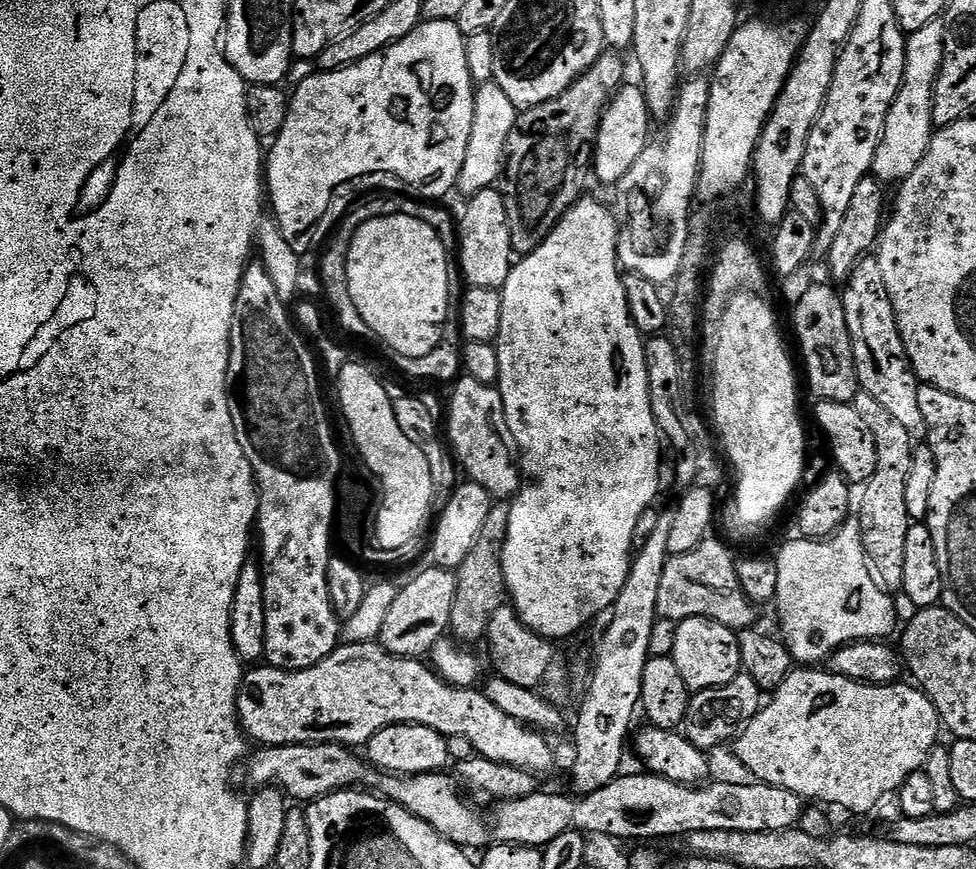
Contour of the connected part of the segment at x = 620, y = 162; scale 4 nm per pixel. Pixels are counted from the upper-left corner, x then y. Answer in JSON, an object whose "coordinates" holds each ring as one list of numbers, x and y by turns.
{"coordinates":[[631,82,625,83,620,91,608,102,604,109,604,117,600,119,600,129,596,135,594,149,594,176,608,186,615,186,617,182,638,162,638,158,649,147,648,120,650,113,648,103,644,97,643,87,636,88]]}

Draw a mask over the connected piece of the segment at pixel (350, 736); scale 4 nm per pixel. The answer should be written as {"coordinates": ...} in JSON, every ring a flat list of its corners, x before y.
{"coordinates":[[379,642,367,644,341,643,330,655,314,666,288,672,284,668,256,666,243,673,240,693,236,696,236,714,240,727,260,746,289,744,367,745,378,730,395,724,421,724,438,730,446,738,462,738,477,756,485,756,499,764,525,768,530,773,548,772,556,764,556,756,548,745,549,737,535,727,518,722,498,710,488,695,475,687,459,688,447,684,423,659,391,656]]}

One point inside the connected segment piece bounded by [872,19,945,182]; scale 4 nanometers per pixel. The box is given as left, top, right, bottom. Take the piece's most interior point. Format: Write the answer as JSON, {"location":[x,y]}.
{"location":[909,129]}

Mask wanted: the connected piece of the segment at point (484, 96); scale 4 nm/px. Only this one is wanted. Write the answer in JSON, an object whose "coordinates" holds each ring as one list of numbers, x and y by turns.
{"coordinates":[[495,82,481,83,476,88,476,105,474,106,474,126,470,130,470,146,466,146,466,162,462,162,460,177,456,183,455,191,461,192,464,198,478,194,482,190,493,187,499,181,504,170,504,151,506,142,510,138,510,130,514,130,514,122,518,115,518,109,514,102]]}

